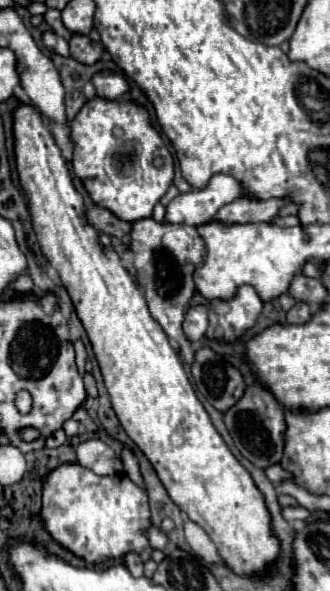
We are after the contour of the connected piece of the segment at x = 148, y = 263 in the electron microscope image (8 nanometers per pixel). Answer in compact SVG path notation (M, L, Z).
M139 219L133 223L131 231L131 251L135 253L135 267L139 273L139 283L145 287L145 299L149 305L149 311L153 319L163 327L163 331L169 335L169 339L175 339L179 345L179 355L185 355L187 363L193 361L195 349L191 343L183 337L183 317L187 311L187 305L191 297L195 295L195 283L193 283L193 265L191 263L177 263L177 259L163 247L163 235L169 231L169 225L155 223L153 219Z

